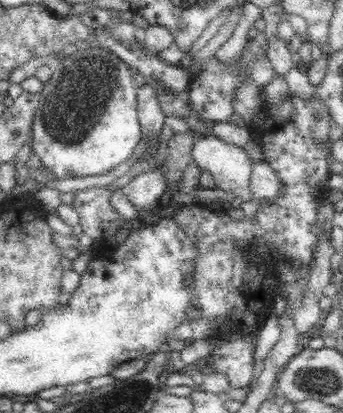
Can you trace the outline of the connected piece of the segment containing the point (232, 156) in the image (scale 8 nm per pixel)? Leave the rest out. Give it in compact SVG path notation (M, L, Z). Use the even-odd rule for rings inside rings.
M200 134L195 137L190 157L201 170L212 174L217 188L233 192L236 202L251 198L248 184L253 161L243 147L228 144L210 134Z

